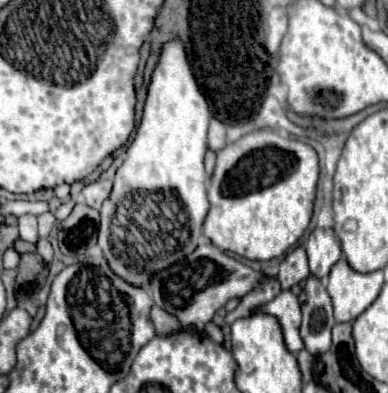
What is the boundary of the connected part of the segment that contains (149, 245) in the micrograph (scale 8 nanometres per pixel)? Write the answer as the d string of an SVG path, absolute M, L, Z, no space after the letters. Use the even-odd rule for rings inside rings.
M171 40L163 46L161 58L151 76L147 90L147 102L143 120L135 132L133 142L127 148L123 164L117 168L113 190L101 206L101 226L97 244L101 246L109 268L127 284L147 288L155 272L163 272L183 256L197 248L203 220L209 210L207 200L207 174L205 174L205 152L207 152L207 126L211 120L211 110L203 98L193 72L187 62L187 54L181 40ZM133 192L155 192L155 196L131 196Z

